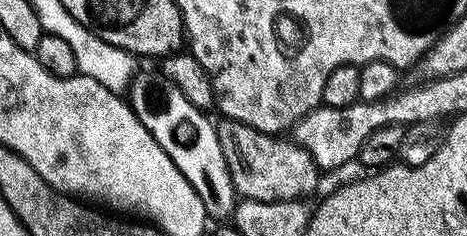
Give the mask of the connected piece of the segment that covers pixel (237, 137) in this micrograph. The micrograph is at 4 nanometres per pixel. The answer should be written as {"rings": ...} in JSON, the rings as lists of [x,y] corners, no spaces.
{"rings":[[[226,120],[220,121],[217,129],[236,195],[248,199],[250,194],[255,194],[253,200],[258,202],[293,202],[306,199],[306,194],[318,188],[320,169],[309,152],[305,152],[294,140],[257,132],[240,122]]]}

